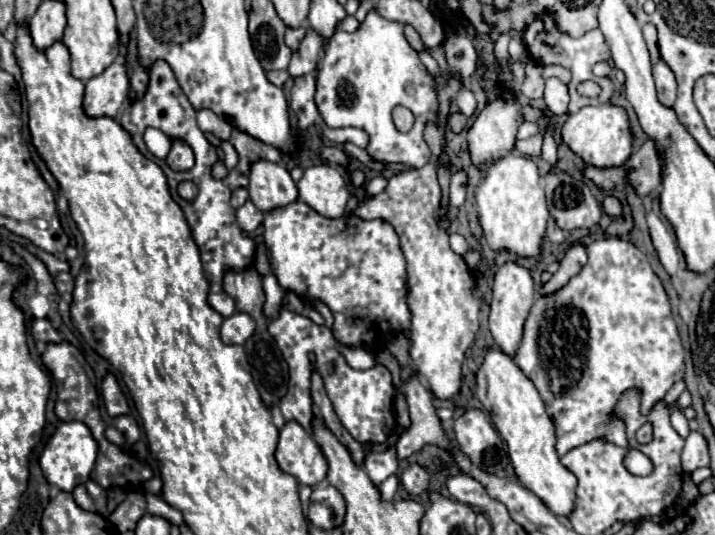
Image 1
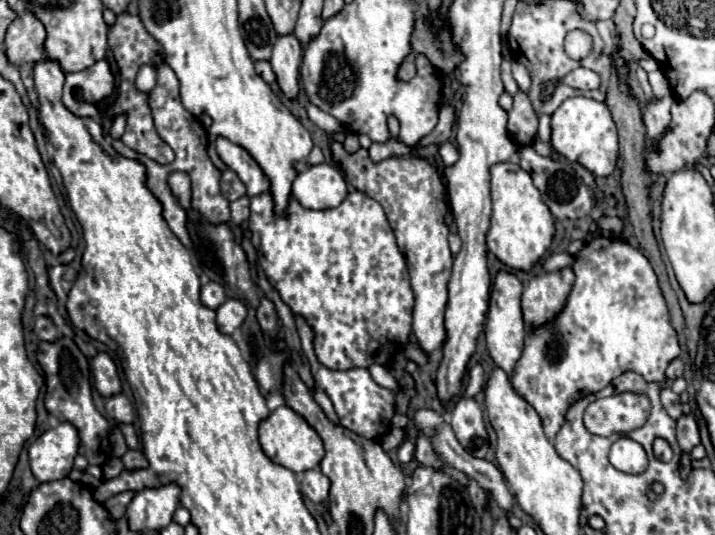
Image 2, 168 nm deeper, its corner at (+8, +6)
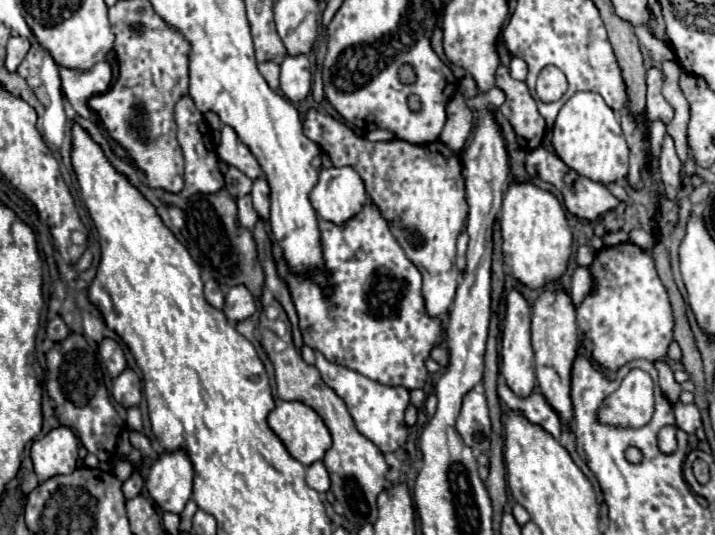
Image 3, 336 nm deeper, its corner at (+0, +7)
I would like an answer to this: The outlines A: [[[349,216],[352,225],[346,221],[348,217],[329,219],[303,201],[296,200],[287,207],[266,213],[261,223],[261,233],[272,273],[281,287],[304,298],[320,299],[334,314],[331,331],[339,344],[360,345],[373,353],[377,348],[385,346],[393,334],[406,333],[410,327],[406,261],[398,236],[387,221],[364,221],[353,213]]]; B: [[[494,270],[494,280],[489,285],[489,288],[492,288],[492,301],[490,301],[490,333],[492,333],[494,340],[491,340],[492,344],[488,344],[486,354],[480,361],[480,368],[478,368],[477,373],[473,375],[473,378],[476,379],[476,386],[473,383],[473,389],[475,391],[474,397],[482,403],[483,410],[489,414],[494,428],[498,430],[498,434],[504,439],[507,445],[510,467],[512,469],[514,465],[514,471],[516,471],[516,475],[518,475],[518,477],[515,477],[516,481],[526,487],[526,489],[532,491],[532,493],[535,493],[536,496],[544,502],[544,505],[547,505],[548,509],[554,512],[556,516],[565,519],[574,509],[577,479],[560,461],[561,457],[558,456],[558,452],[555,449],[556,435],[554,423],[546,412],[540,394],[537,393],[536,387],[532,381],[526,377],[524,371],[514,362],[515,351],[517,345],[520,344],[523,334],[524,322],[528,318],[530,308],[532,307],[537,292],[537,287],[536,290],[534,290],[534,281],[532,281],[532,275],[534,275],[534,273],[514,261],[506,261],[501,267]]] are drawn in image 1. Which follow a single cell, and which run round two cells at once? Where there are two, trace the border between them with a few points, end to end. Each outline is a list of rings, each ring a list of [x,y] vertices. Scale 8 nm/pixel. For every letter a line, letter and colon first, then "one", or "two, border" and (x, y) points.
A: one
B: two, border (492, 344), (495, 343), (513, 356)

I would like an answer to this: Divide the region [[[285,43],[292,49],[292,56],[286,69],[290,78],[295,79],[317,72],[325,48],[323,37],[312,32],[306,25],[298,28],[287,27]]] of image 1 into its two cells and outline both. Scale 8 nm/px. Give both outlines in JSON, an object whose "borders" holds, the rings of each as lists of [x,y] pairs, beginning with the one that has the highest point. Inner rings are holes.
{"borders":[[[[307,26],[293,28],[287,27],[285,30],[285,43],[292,49],[292,52],[298,50],[300,42],[306,37]]],[[[307,28],[306,37],[300,42],[298,50],[292,52],[286,69],[290,78],[295,79],[306,74],[316,73],[324,48],[324,38]]]]}

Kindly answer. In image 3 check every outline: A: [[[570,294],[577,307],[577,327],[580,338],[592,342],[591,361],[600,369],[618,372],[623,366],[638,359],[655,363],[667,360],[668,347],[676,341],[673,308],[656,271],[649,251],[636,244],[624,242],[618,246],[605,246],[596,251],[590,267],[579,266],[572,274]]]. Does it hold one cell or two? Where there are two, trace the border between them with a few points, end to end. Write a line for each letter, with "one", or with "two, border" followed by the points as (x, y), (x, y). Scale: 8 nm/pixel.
A: two, border (589, 267), (592, 278), (591, 289), (577, 307)

